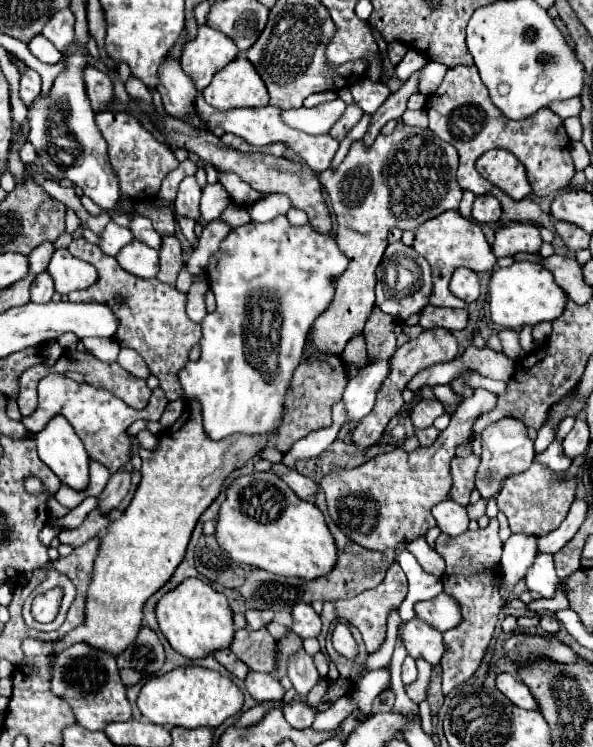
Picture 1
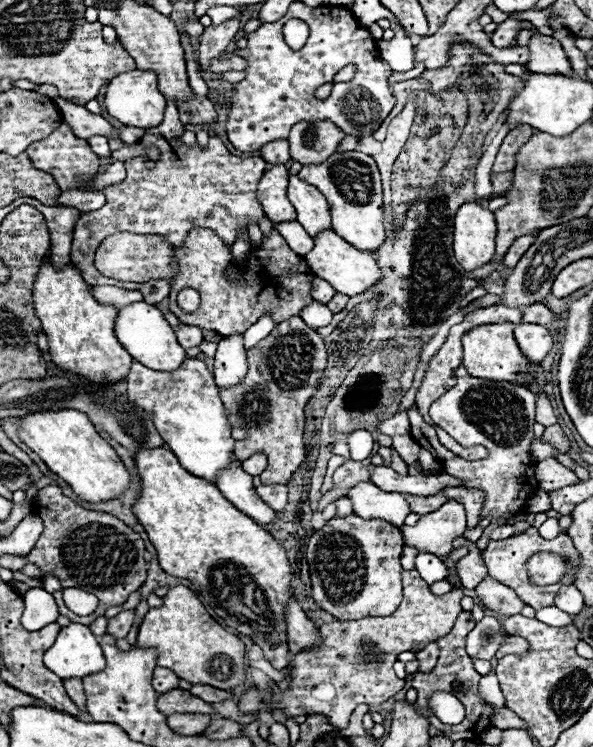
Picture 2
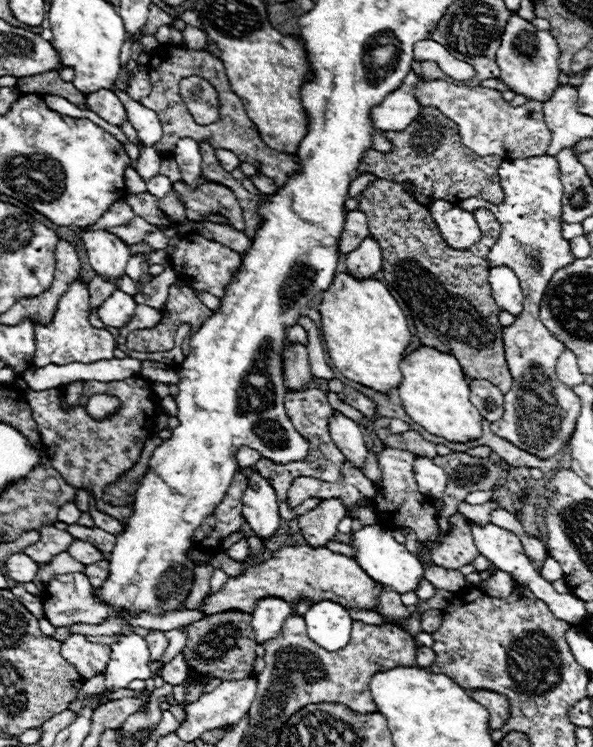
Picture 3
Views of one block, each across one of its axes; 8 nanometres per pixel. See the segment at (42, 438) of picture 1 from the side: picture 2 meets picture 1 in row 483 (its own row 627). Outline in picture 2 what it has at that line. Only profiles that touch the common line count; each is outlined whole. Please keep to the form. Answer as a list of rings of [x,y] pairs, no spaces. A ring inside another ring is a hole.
[[[72,622],[72,624],[60,628],[56,642],[44,652],[44,664],[60,678],[82,678],[84,674],[104,670],[106,660],[104,660],[104,654],[100,650],[100,644],[98,644],[96,636],[90,632],[90,628],[84,624]]]

